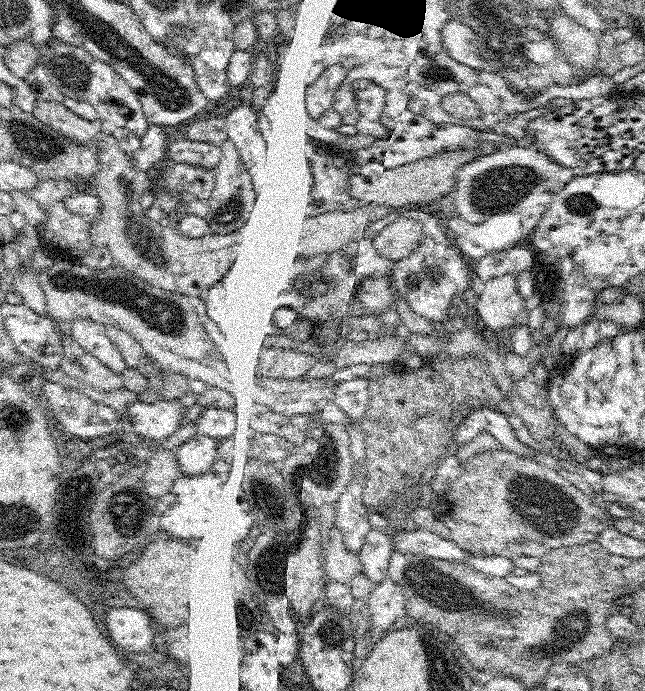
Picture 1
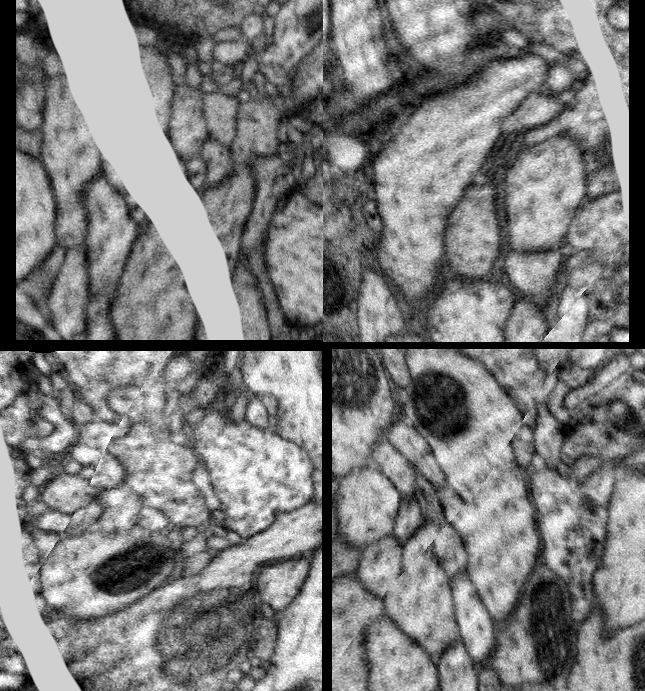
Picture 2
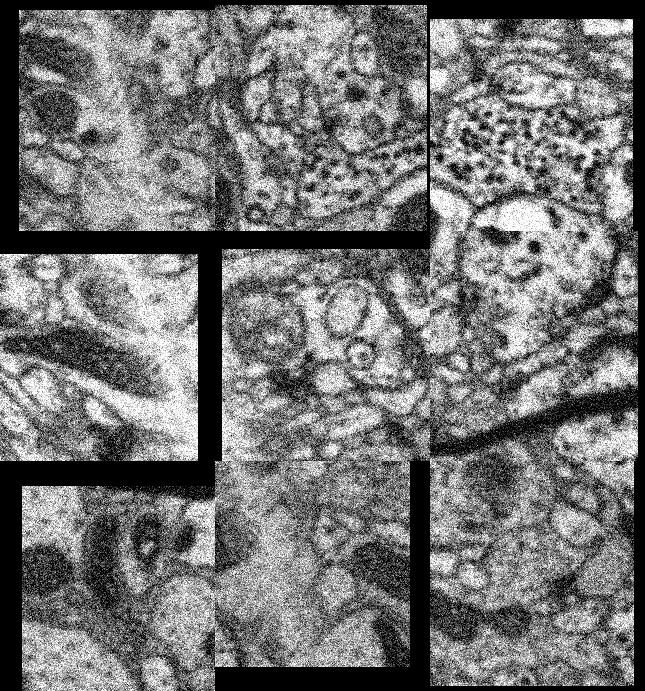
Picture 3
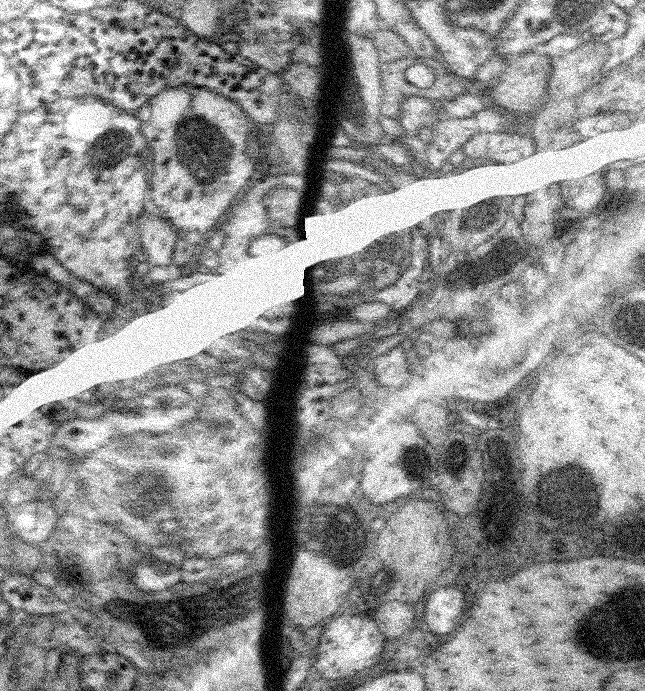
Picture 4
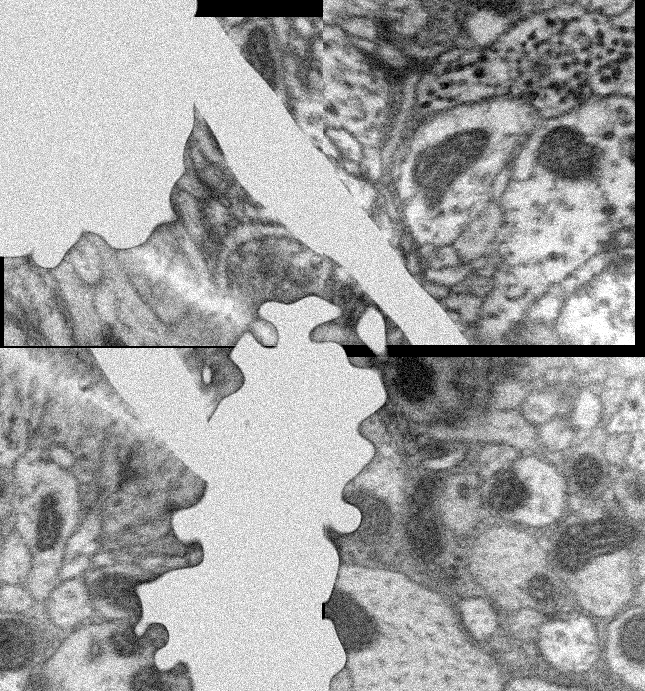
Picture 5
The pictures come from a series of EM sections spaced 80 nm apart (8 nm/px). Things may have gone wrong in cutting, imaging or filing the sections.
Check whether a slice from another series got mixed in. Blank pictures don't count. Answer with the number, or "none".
2

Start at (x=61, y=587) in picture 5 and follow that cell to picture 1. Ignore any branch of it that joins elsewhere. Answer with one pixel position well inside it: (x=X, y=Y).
(x=388, y=601)

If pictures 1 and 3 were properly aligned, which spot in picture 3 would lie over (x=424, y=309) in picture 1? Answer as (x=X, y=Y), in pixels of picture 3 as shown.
(x=376, y=378)

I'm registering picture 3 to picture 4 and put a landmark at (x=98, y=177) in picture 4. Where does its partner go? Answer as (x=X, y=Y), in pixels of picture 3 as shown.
(x=514, y=261)

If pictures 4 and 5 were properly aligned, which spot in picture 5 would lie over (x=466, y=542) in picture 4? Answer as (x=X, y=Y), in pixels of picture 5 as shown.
(x=452, y=563)

